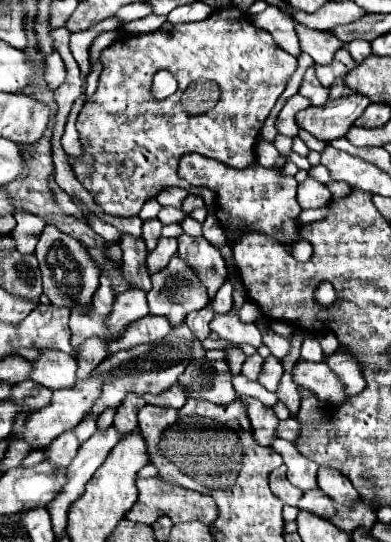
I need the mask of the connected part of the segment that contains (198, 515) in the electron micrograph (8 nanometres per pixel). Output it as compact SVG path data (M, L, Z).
M158 477L142 479L142 481L140 481L138 503L134 503L134 507L126 513L126 519L134 521L134 523L153 525L157 520L157 512L160 513L160 515L170 517L172 523L186 523L186 521L196 521L196 519L198 519L198 521L210 525L210 523L218 517L216 501L214 501L210 495L202 495L202 493L198 493L198 491L180 487L180 485L160 481Z

